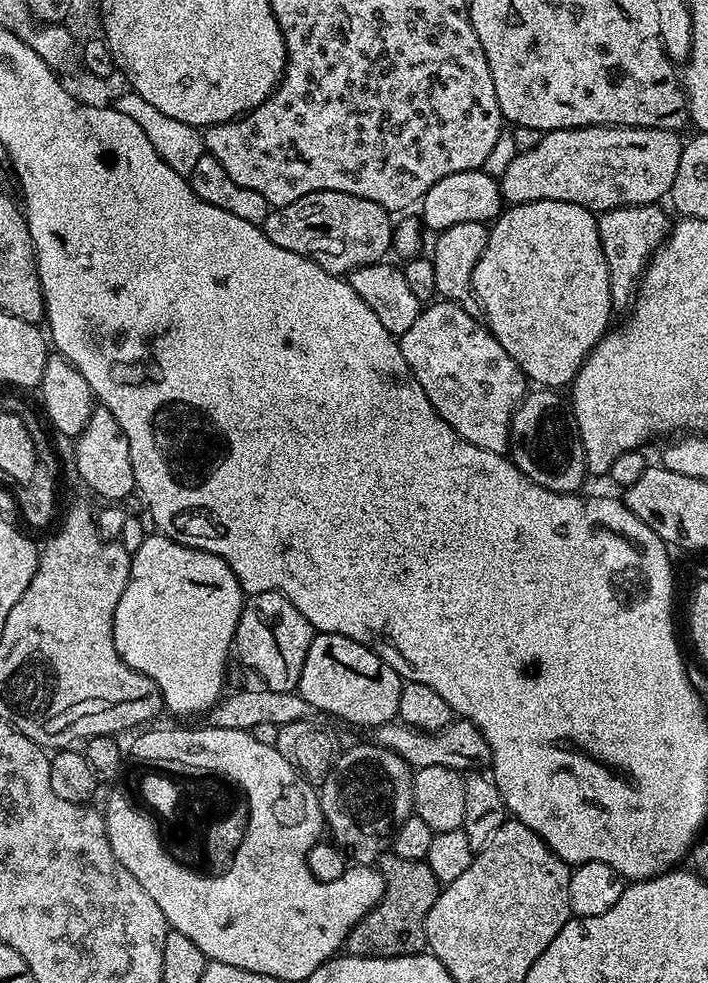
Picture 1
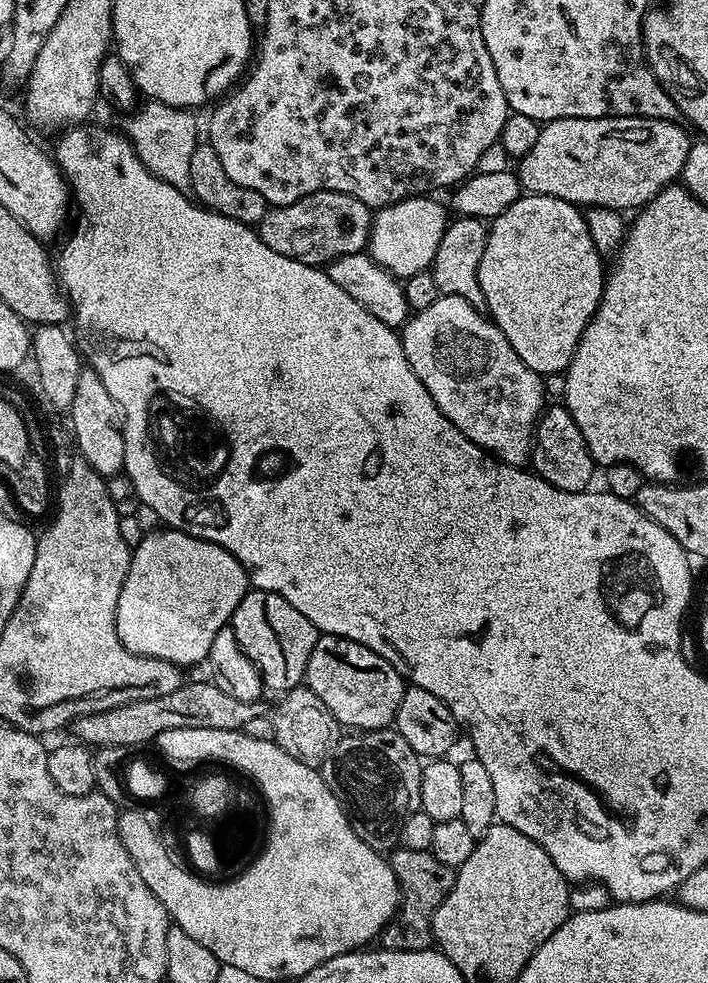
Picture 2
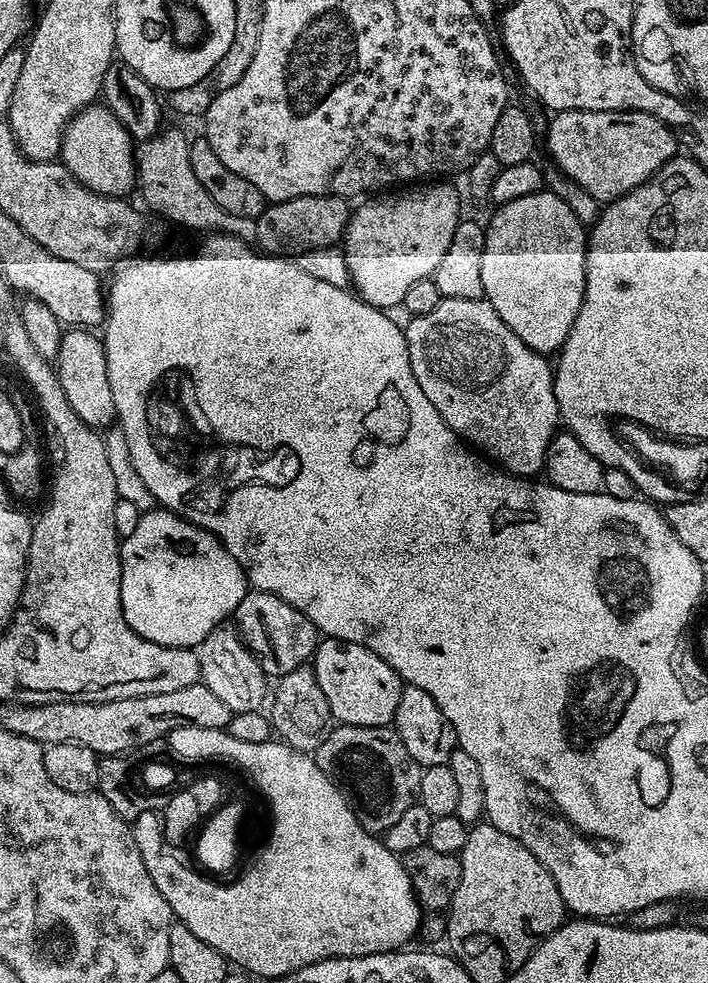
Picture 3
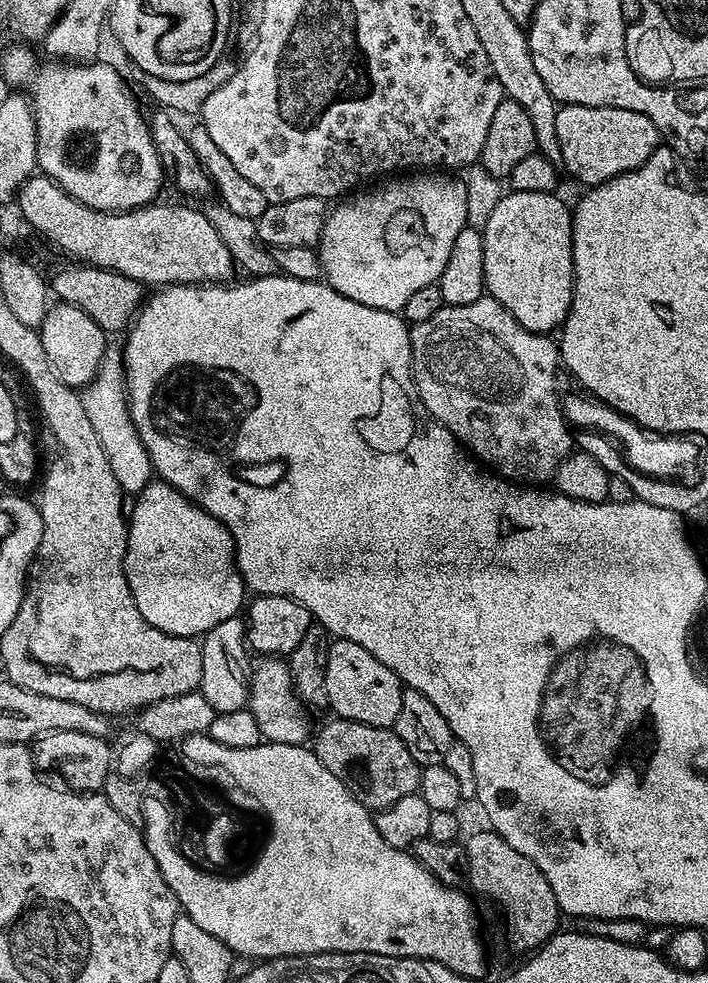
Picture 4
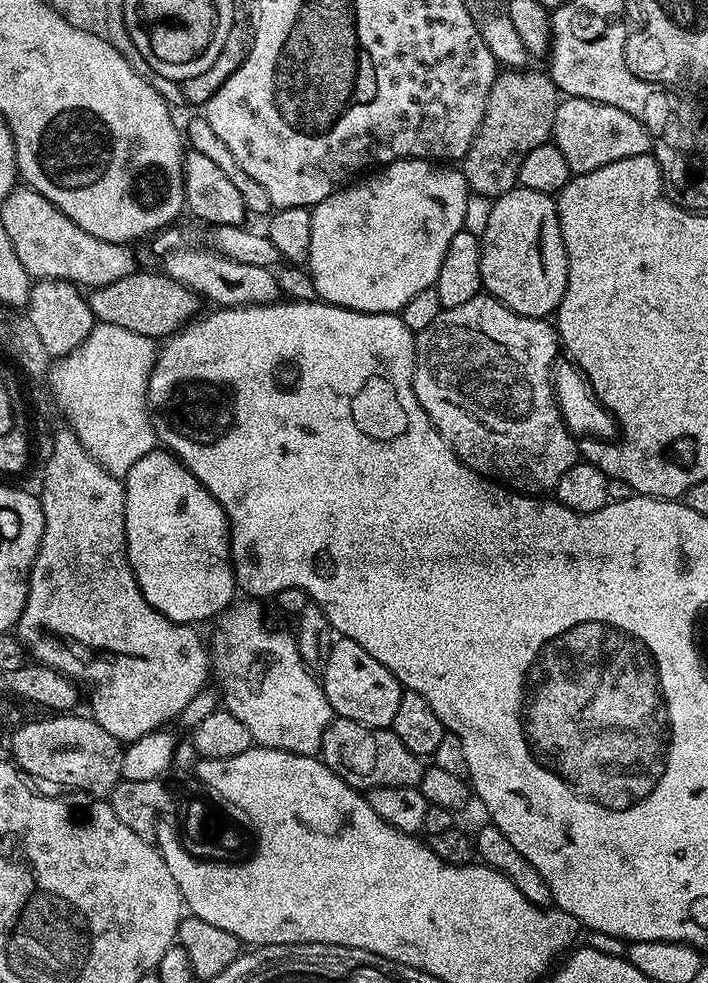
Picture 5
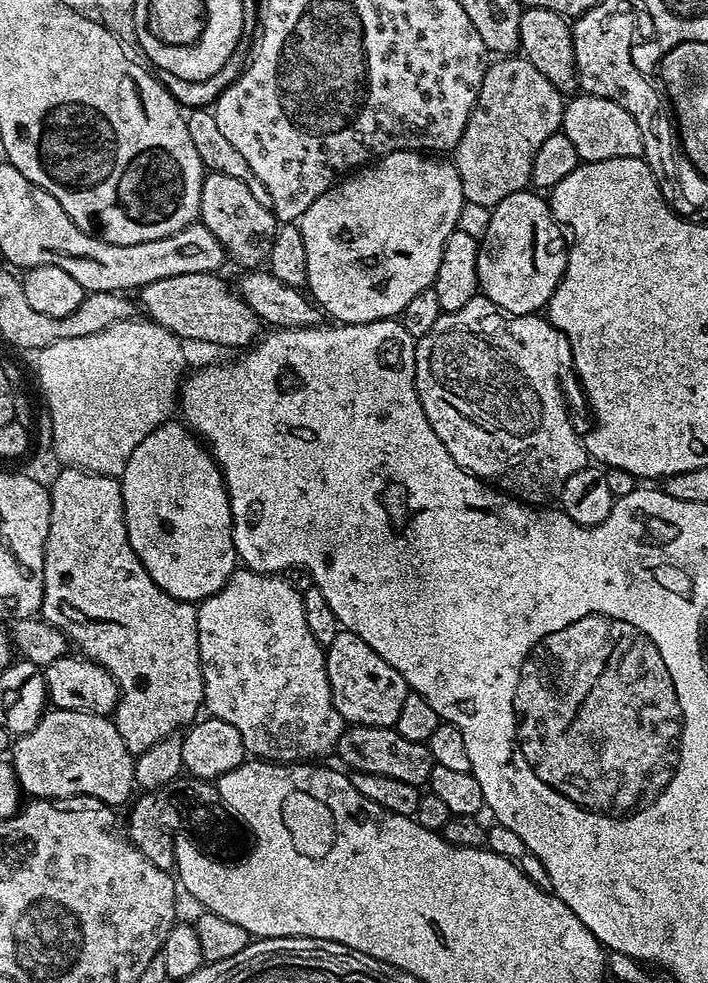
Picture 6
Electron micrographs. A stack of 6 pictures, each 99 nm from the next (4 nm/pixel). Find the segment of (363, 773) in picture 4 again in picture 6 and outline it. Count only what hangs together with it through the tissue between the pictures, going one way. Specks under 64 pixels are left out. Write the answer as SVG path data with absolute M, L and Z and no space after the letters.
M361 724L345 727L336 743L335 755L340 756L341 762L345 764L343 767L352 772L383 774L385 778L398 778L398 782L410 782L417 786L427 785L434 763L427 743L410 742L410 738L402 738L402 734L398 734L395 727Z

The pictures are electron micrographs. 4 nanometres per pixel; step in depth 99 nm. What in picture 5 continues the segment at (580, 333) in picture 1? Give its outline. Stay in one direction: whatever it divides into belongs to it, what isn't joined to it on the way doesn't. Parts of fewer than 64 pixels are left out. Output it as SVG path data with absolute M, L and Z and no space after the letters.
M515 187L505 196L492 200L490 222L480 237L480 283L483 291L496 300L502 301L519 316L548 318L555 313L562 302L562 294L568 289L568 255L556 213L556 201L549 193Z

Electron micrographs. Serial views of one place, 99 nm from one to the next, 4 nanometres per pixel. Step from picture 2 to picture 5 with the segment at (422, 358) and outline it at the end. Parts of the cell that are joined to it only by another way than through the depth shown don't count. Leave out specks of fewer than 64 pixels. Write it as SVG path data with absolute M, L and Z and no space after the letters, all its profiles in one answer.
M481 294L470 298L470 302L462 302L462 306L446 308L426 326L426 330L415 333L416 337L416 369L412 379L412 389L426 414L431 418L432 424L440 431L442 438L446 438L449 446L456 451L456 456L466 466L470 466L475 472L481 472L509 489L521 494L548 494L558 486L562 474L570 470L570 466L578 463L578 440L567 425L564 424L559 406L556 404L556 396L553 392L553 365L557 363L556 348L558 352L558 337L556 329L547 319L539 316L519 316L514 310L510 310L505 304L487 294Z

